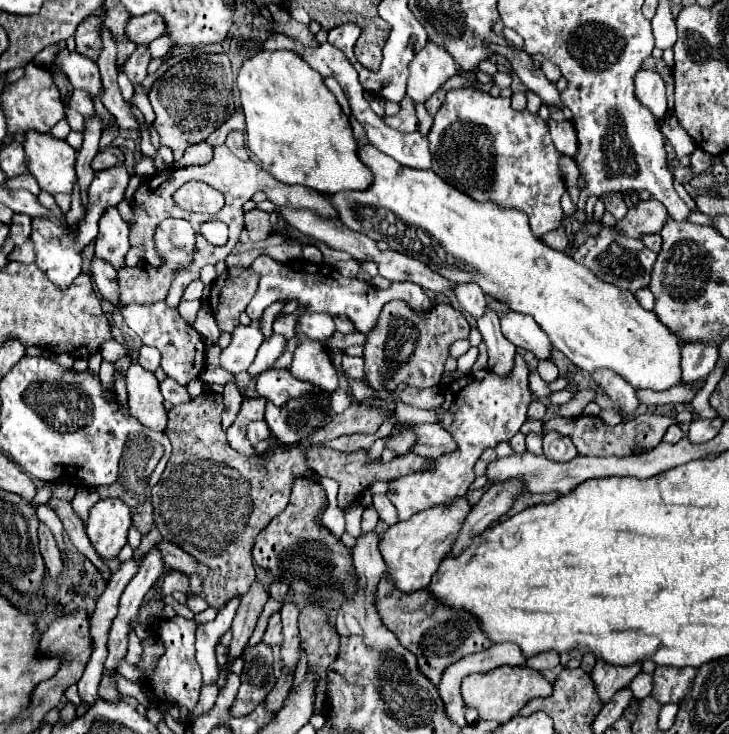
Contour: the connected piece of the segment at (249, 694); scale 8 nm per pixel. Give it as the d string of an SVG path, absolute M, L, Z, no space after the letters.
M264 642L256 646L248 646L242 654L244 670L242 670L242 684L236 694L236 700L230 708L234 718L250 714L274 688L276 676L272 668L272 648Z

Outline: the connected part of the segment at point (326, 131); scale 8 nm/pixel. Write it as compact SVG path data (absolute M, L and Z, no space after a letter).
M260 50L250 56L238 72L240 104L246 116L246 144L260 158L264 170L286 184L310 186L318 192L336 194L340 190L364 190L372 182L370 170L356 156L356 140L348 116L342 112L324 78L312 70L292 50Z

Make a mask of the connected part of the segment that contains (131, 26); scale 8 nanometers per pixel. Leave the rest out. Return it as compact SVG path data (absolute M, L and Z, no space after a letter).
M144 14L126 22L126 36L136 44L150 44L154 38L164 36L164 22L158 14Z

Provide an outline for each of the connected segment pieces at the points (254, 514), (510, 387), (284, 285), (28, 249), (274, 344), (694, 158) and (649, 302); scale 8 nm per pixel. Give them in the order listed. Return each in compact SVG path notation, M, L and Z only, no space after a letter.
M204 392L198 396L198 404L180 404L168 412L164 434L172 442L172 458L160 484L152 488L154 522L164 540L174 542L210 568L210 576L204 580L204 594L210 606L220 608L228 598L250 590L256 580L252 562L256 536L286 508L294 478L302 474L316 476L306 464L306 450L342 434L362 430L376 434L386 422L386 412L394 412L394 408L394 396L386 398L376 410L362 402L352 404L346 412L332 414L328 424L310 434L302 444L284 446L276 440L268 452L256 456L244 456L228 444L226 430L222 428L224 404L220 394Z
M516 354L514 368L508 376L498 376L492 370L482 370L472 374L468 382L458 380L444 390L444 402L430 412L434 412L438 422L454 436L458 448L432 460L430 470L418 470L388 482L388 498L396 506L400 520L408 520L416 512L466 494L476 478L474 464L484 448L496 446L502 440L510 440L520 432L522 424L528 418L528 406L534 400L528 388L528 372L530 370L522 354Z
M268 254L258 256L250 270L254 274L260 276L260 286L256 296L250 300L246 314L250 318L260 318L262 312L276 300L298 300L300 306L308 308L308 312L326 312L326 314L346 314L352 324L356 324L356 330L361 333L368 333L374 328L378 321L380 310L386 302L390 300L404 300L410 304L410 308L414 310L430 310L432 308L432 300L428 298L428 294L412 284L412 282L394 282L388 290L380 290L380 288L366 288L366 282L358 280L358 278L346 278L342 276L334 266L328 264L314 264L314 262L278 262L274 258L270 258Z
M24 242L20 248L16 248L10 256L10 260L18 260L18 262L34 262L34 250L32 250L32 242Z
M276 332L270 338L266 338L262 342L262 346L258 348L258 354L256 354L252 366L248 368L248 374L256 376L256 374L260 374L260 370L272 368L274 362L284 354L286 344L288 344L288 340L282 334L276 334Z
M696 148L692 152L692 156L690 156L690 170L694 172L694 176L698 176L700 172L704 172L708 166L710 166L710 156L704 150Z
M648 288L634 292L634 296L636 296L636 300L640 302L640 306L642 306L644 310L654 310L654 294L652 294Z

